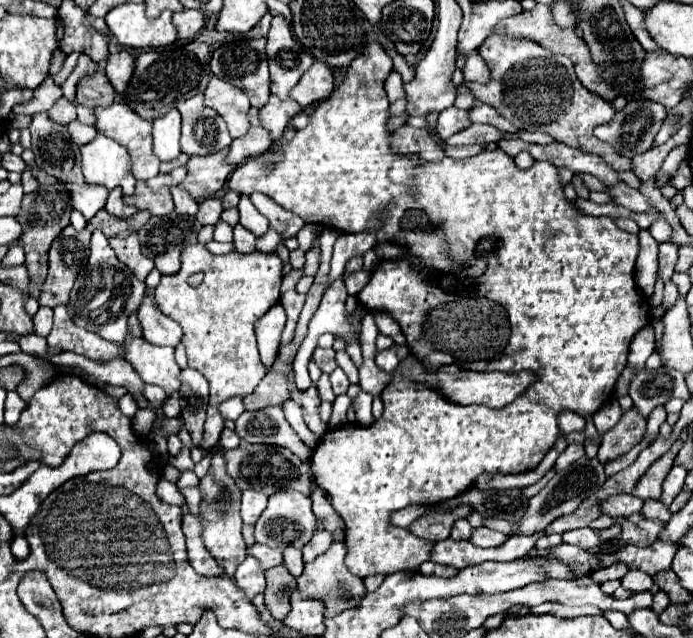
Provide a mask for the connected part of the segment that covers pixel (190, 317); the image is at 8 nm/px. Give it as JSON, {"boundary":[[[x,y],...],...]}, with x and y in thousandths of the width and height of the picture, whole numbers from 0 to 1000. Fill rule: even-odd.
{"boundary":[[[284,381],[284,384],[270,384],[264,390],[261,425],[253,431],[235,431],[232,444],[224,453],[224,469],[227,469],[229,484],[241,497],[253,500],[264,516],[261,538],[267,541],[273,575],[293,585],[296,594],[302,597],[304,622],[302,622],[302,641],[299,641],[299,660],[296,660],[296,679],[293,679],[293,697],[290,697],[296,707],[316,697],[316,682],[325,669],[322,654],[316,647],[316,635],[330,622],[339,622],[339,619],[354,622],[354,619],[365,616],[365,610],[374,603],[374,597],[385,585],[385,578],[380,575],[380,569],[374,563],[365,509],[368,509],[368,500],[374,500],[374,494],[380,494],[380,487],[388,487],[388,481],[403,472],[405,422],[408,422],[408,412],[397,397],[365,393],[365,397],[348,400],[342,393],[333,393],[328,400],[307,400],[299,393],[296,384]],[[278,428],[293,431],[293,440],[287,450],[276,450],[270,444],[270,434]]]}

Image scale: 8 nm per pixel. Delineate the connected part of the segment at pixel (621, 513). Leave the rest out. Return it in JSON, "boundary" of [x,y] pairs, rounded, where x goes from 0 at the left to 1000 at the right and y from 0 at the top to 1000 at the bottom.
{"boundary":[[[885,776],[882,782],[873,782],[864,798],[867,807],[879,810],[908,810],[913,804],[922,804],[928,795],[928,785],[913,776]]]}

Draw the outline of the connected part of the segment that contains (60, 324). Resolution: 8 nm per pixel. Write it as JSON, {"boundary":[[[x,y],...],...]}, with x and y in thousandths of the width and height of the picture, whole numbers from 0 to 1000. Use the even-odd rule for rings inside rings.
{"boundary":[[[94,478],[79,481],[79,506],[68,528],[71,544],[88,544],[91,550],[105,550],[111,556],[123,556],[137,566],[154,566],[166,560],[177,560],[177,541],[146,531],[137,522],[128,522],[111,509],[105,509]]]}

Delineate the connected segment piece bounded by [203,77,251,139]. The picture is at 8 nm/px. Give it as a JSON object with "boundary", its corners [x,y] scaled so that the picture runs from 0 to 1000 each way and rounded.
{"boundary":[[[304,121],[293,149],[296,149],[296,165],[310,171],[322,183],[336,218],[351,212],[351,205],[356,205],[359,199],[356,174],[362,161],[354,143],[345,143],[345,136],[322,124]]]}

